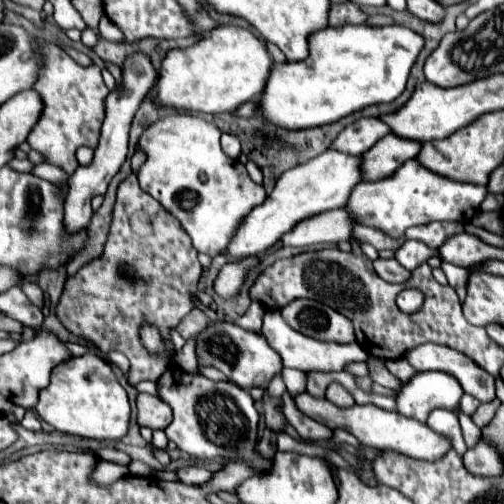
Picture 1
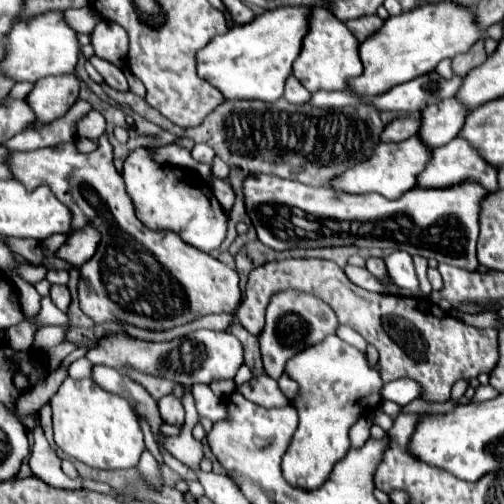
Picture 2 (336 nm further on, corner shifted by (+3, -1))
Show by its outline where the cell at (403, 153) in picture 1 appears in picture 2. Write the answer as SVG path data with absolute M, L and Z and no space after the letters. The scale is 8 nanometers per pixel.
M456 98L440 102L438 106L426 106L422 110L418 138L428 148L444 146L452 138L458 136L458 132L462 128L462 122L466 120L466 114L468 112L464 110L462 104L456 102Z

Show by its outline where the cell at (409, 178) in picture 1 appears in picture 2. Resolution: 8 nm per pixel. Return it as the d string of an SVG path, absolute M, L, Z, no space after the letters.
M454 138L446 146L432 150L430 162L422 170L422 174L418 174L418 178L416 178L416 188L450 188L450 186L456 186L460 182L472 180L472 182L476 182L480 186L486 186L488 192L494 192L494 190L498 190L496 174L498 174L498 170L494 166L490 166L488 162L484 162L478 156L478 152L466 140Z

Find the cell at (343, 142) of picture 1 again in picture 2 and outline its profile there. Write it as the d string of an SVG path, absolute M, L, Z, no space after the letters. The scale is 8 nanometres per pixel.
M402 116L400 120L388 122L380 134L382 142L402 142L410 136L414 136L418 132L420 126L420 118L412 118L412 116Z

